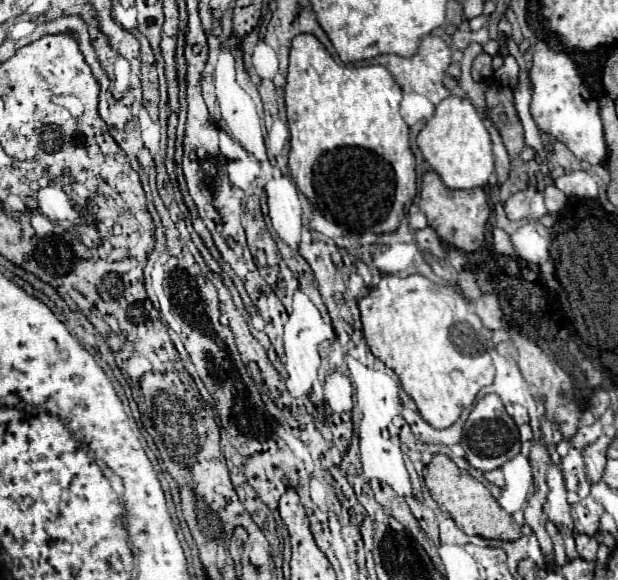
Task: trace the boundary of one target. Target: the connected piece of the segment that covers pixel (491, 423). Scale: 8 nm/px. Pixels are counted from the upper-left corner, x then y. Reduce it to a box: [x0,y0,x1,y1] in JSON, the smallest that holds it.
[461,394,521,472]

